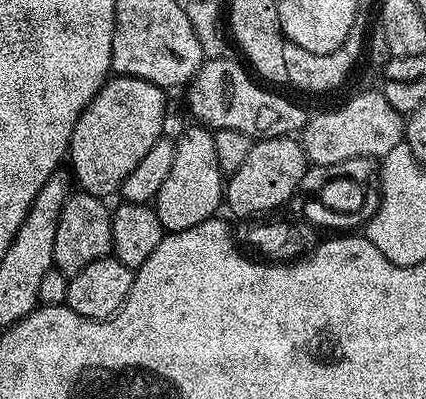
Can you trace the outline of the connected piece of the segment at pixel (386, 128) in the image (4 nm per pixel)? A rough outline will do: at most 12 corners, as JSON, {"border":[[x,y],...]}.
{"border":[[382,90],[312,114],[308,164],[382,160],[404,116]]}

